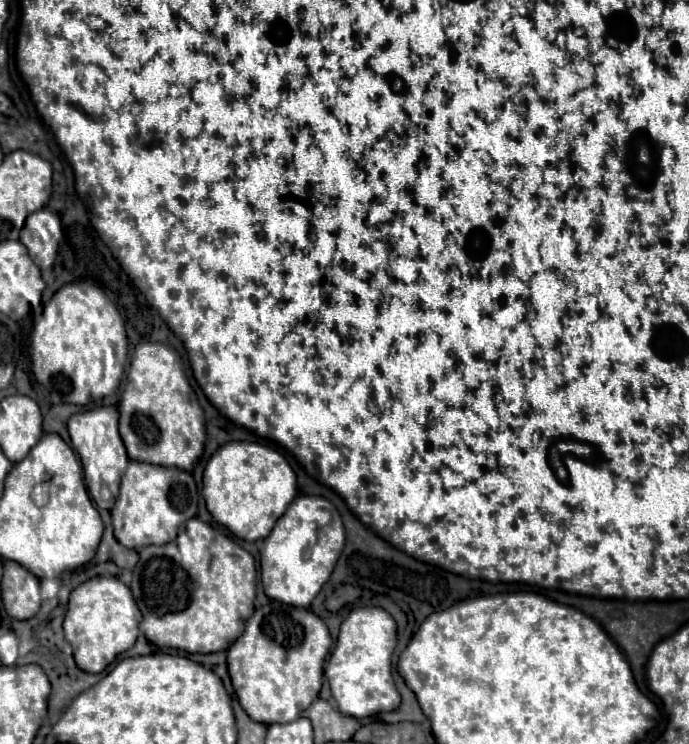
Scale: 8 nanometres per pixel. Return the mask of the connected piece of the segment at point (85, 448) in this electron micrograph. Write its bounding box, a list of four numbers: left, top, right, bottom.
[68,406,130,510]

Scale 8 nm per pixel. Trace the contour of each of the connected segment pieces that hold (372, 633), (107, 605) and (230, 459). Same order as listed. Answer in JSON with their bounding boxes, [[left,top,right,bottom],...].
[[324,606,400,718],[64,576,140,672],[202,442,296,538]]

